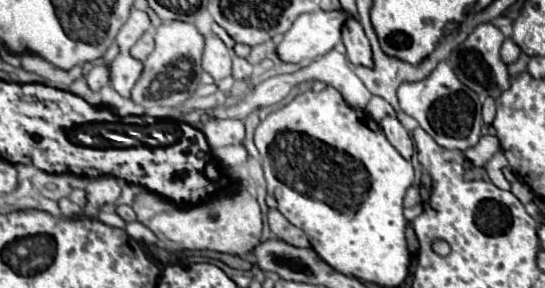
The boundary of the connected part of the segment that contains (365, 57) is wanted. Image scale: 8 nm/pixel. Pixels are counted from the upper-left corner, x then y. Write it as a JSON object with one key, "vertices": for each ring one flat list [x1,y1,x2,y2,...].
{"vertices":[[350,16,350,22,346,22,346,26,342,26,342,44,346,48,346,56,352,64,372,66,370,42,364,36,364,30,354,16]]}

